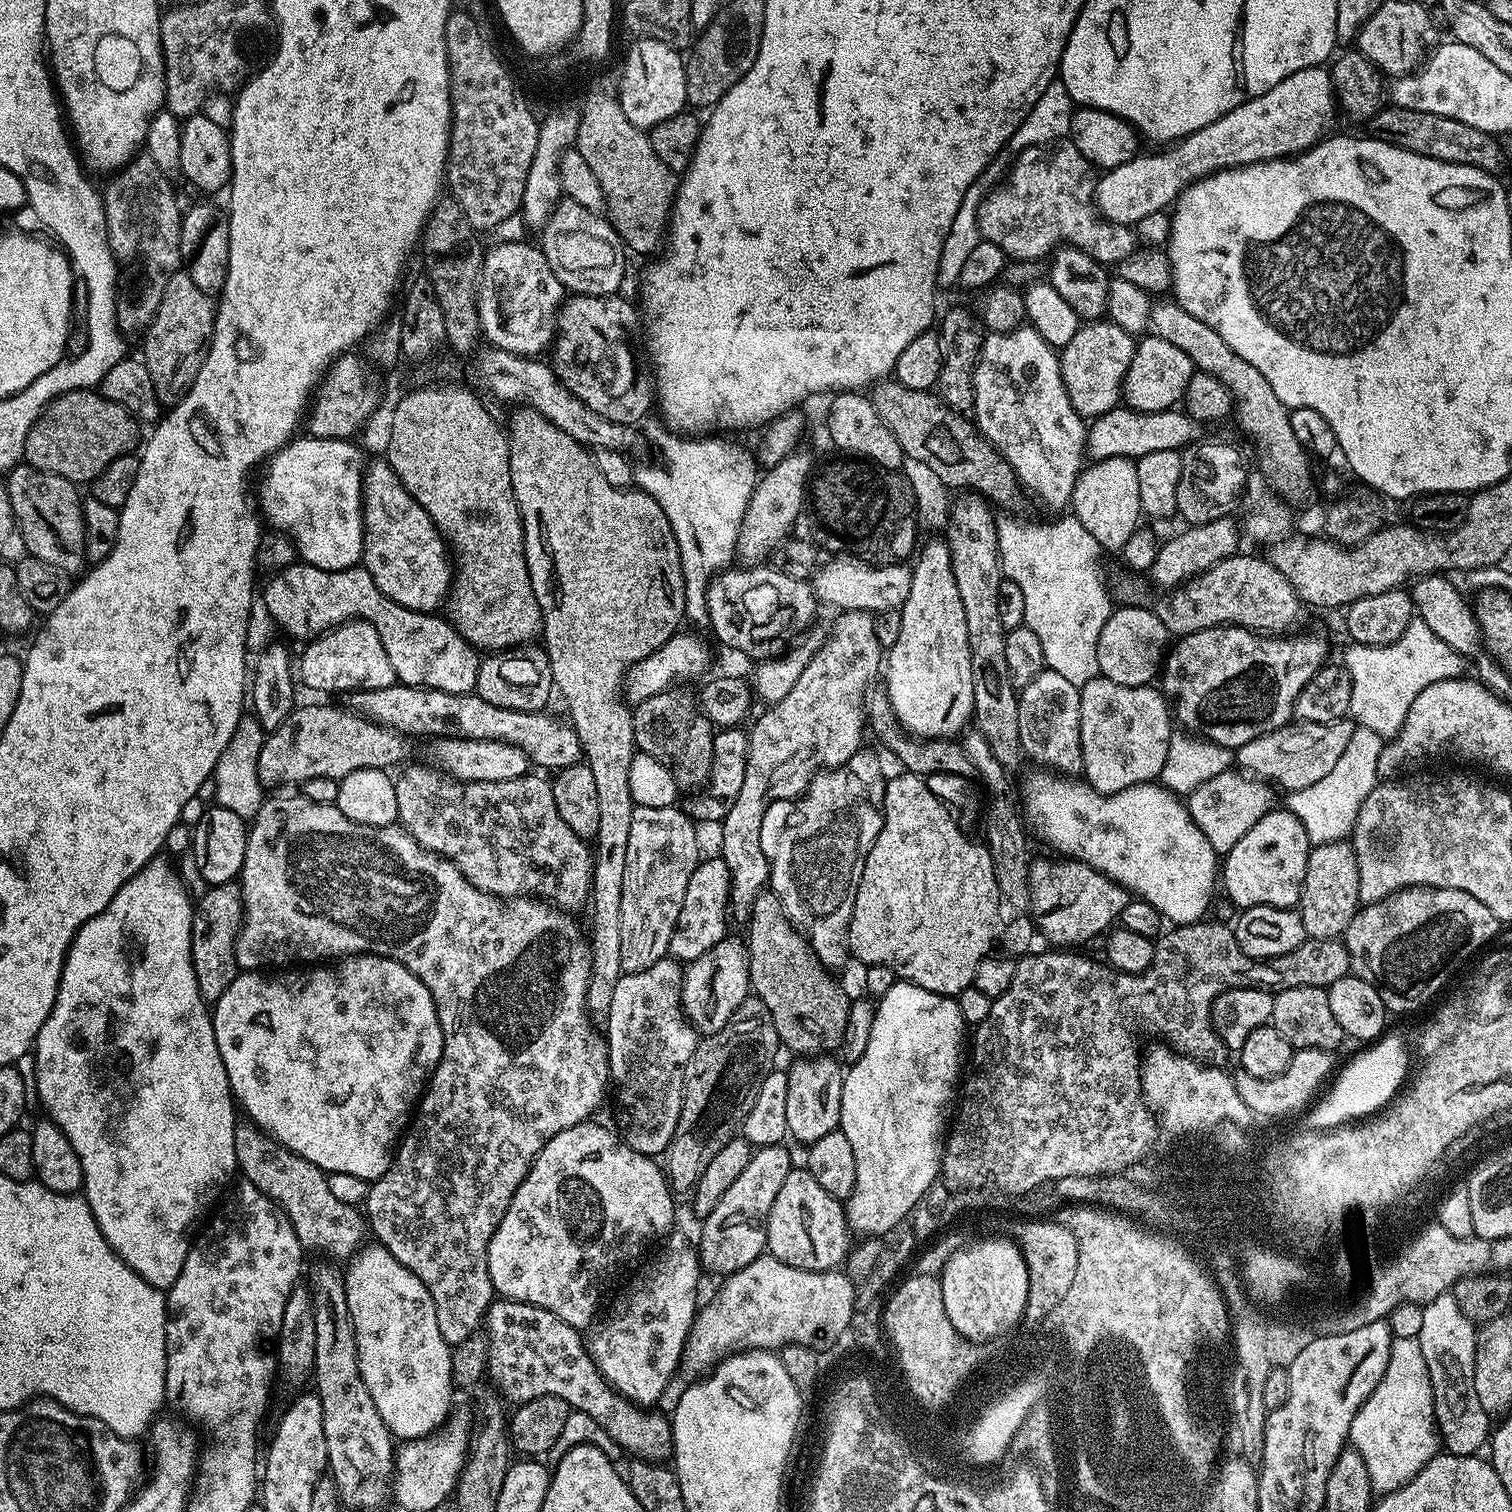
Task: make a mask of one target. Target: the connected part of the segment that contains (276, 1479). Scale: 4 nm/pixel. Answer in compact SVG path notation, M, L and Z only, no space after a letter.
M315 1391L304 1392L284 1412L280 1426L276 1430L276 1438L272 1446L268 1465L263 1465L262 1480L272 1480L276 1488L310 1488L314 1491L316 1484L322 1480L328 1464L328 1443L324 1433L324 1410L320 1397Z

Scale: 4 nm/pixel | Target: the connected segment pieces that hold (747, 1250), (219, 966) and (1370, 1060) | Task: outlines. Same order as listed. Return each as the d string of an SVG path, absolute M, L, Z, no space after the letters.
M738 1174L738 1178L734 1178L734 1185L736 1188L730 1186L732 1192L726 1190L718 1206L714 1206L714 1210L710 1210L710 1214L703 1217L701 1223L704 1225L700 1228L698 1260L705 1269L708 1267L712 1272L731 1274L742 1270L742 1266L750 1266L750 1262L754 1262L762 1255L768 1243L764 1223L774 1202L775 1196L772 1192L778 1194L778 1189L764 1188L764 1184L756 1188L752 1180L744 1180L743 1174Z
M215 885L208 890L208 894L198 902L198 916L204 922L206 938L197 939L194 948L194 960L198 965L200 977L200 995L205 1001L215 1002L234 982L238 974L238 937L243 927L244 903L243 895L234 890L231 885Z
M1388 1032L1363 1048L1366 1049L1352 1057L1340 1074L1337 1073L1331 1092L1322 1094L1305 1113L1309 1131L1328 1131L1367 1119L1387 1107L1405 1085L1410 1072L1410 1048L1402 1035Z

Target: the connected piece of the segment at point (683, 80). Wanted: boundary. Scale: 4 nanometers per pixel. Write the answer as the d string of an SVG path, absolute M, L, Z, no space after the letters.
M640 38L624 56L620 64L620 77L616 80L614 95L620 102L626 122L637 130L651 130L673 119L686 108L688 77L686 64L680 61L681 53L662 42Z

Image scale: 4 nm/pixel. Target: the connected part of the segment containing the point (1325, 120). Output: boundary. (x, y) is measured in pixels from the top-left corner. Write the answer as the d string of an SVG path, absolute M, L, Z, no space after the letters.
M1324 66L1307 68L1305 72L1286 78L1274 90L1230 110L1230 114L1218 118L1218 122L1188 133L1173 147L1177 148L1172 153L1146 161L1133 158L1107 171L1096 186L1095 207L1109 224L1139 225L1142 218L1167 209L1194 180L1225 168L1292 158L1308 151L1313 144L1321 142L1336 110L1338 112L1337 96L1329 69Z

